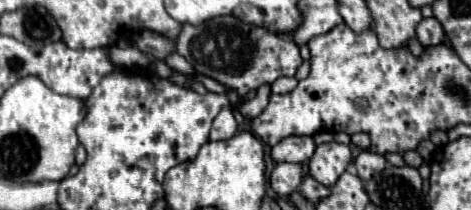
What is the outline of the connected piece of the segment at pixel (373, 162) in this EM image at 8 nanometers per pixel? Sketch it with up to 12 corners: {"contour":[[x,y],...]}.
{"contour":[[371,151],[355,157],[357,175],[369,181],[385,167],[385,157]]}

